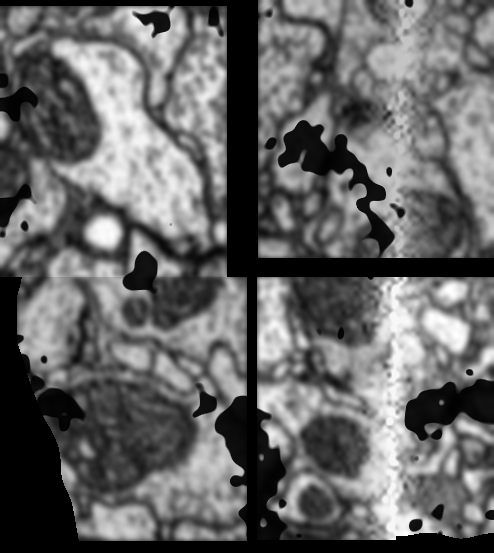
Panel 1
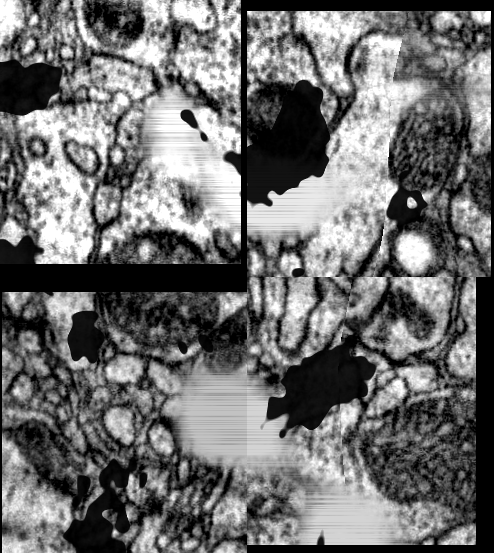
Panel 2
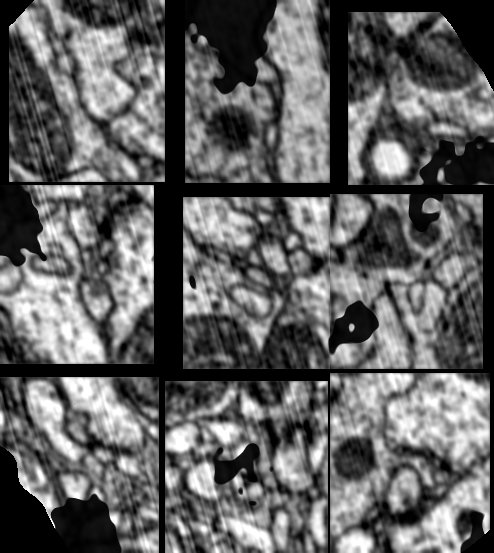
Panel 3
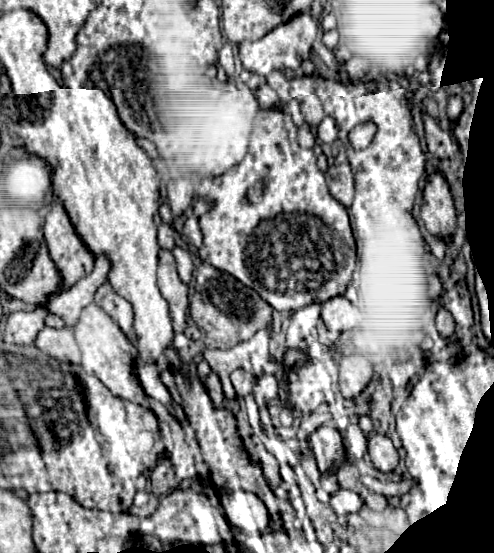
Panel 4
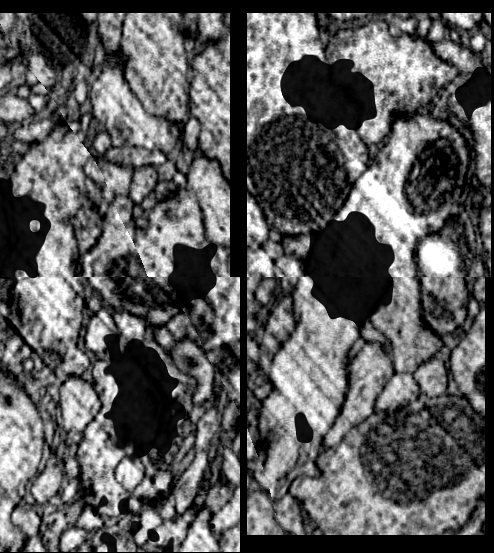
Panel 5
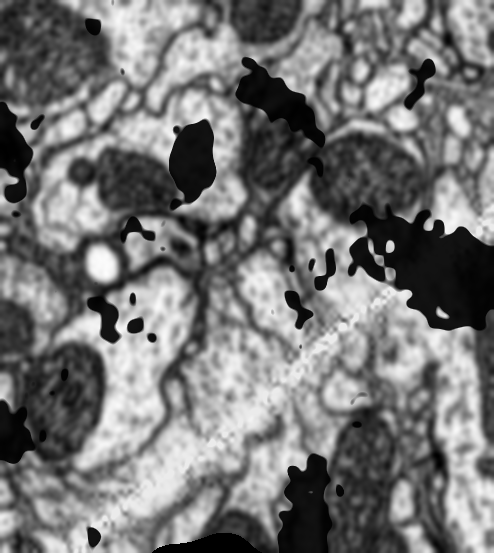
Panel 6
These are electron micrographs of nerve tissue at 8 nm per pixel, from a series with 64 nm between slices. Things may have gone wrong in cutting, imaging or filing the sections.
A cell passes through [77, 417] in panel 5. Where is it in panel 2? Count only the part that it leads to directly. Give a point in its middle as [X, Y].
[118, 420]

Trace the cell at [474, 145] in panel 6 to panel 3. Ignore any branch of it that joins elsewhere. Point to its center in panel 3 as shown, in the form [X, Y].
[80, 434]

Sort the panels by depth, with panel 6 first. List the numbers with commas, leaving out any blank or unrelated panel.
6, 1, 3, 2, 4, 5

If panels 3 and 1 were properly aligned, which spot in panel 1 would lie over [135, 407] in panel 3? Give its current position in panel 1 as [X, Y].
[465, 234]

